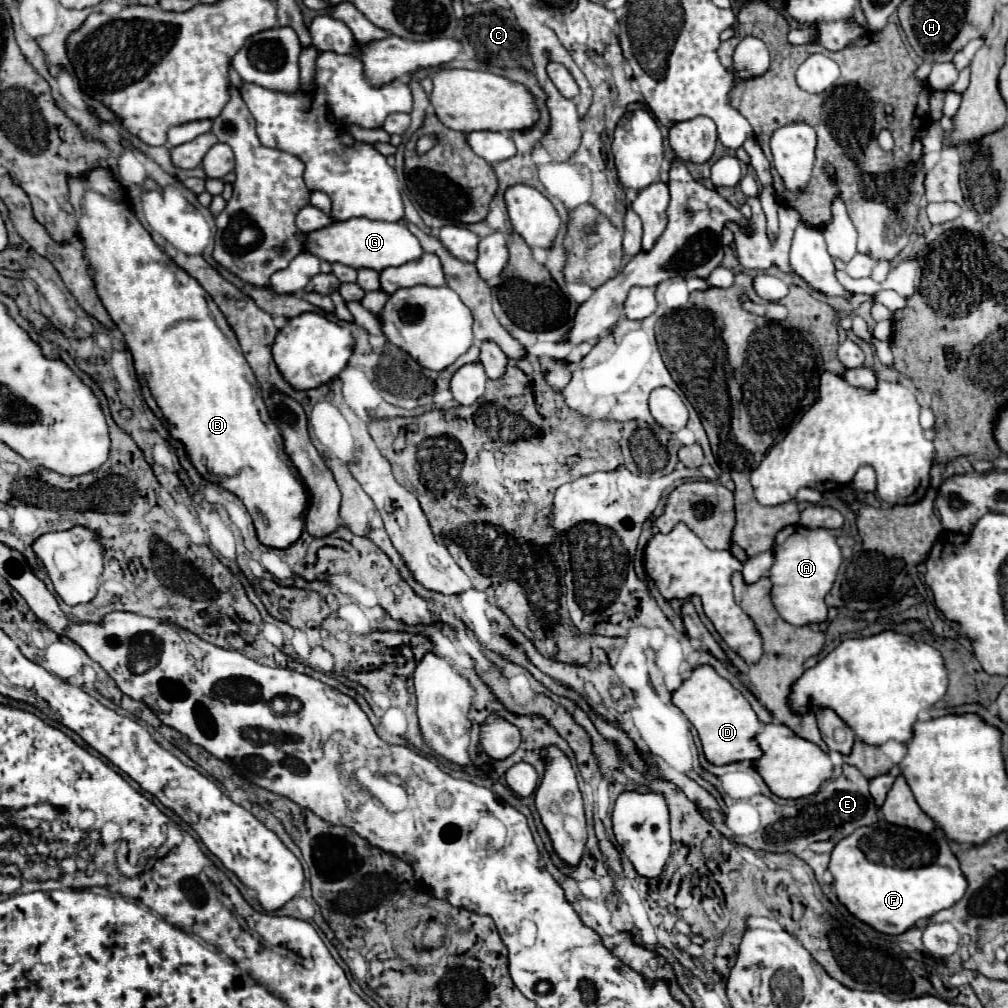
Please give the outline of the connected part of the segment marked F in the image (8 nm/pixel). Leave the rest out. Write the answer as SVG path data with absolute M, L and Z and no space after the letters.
M885 820L871 826L857 828L847 838L839 840L831 852L829 872L833 876L833 890L839 902L863 924L883 934L903 934L915 922L933 916L943 908L951 908L965 894L967 880L961 874L959 862L949 848L949 840L941 830L933 834L921 834L909 828L893 826Z

